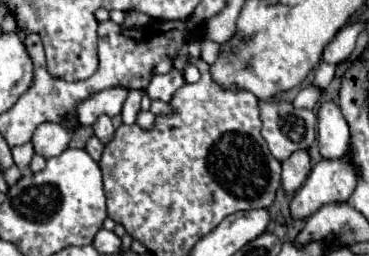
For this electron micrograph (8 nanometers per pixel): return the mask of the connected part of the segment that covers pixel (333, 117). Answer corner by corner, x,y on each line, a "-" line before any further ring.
325,101
317,111
319,151
325,159
339,159
347,153
349,129
337,103

